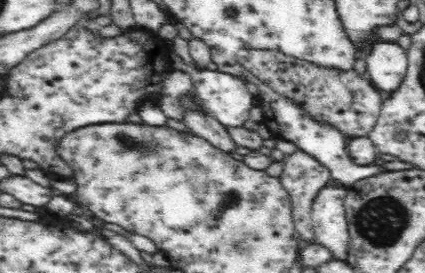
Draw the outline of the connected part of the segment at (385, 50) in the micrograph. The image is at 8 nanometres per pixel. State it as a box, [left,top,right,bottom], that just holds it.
[367,42,408,92]

